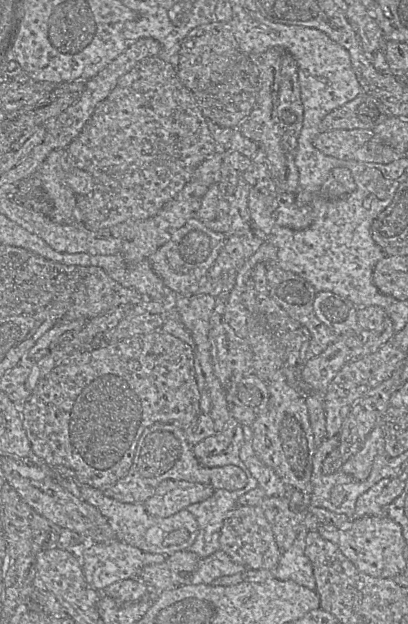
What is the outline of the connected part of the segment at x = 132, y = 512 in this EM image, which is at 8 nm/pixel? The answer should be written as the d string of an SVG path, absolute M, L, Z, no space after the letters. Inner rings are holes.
M65 479L64 483L73 489L84 501L98 509L109 521L113 529L113 539L118 539L142 549L148 553L173 556L186 550L197 540L199 534L199 523L195 515L184 510L169 518L157 517L149 514L143 503L126 501L111 496L105 489L94 489L83 483ZM179 528L187 528L190 531L189 539L180 545L167 545L167 537Z

